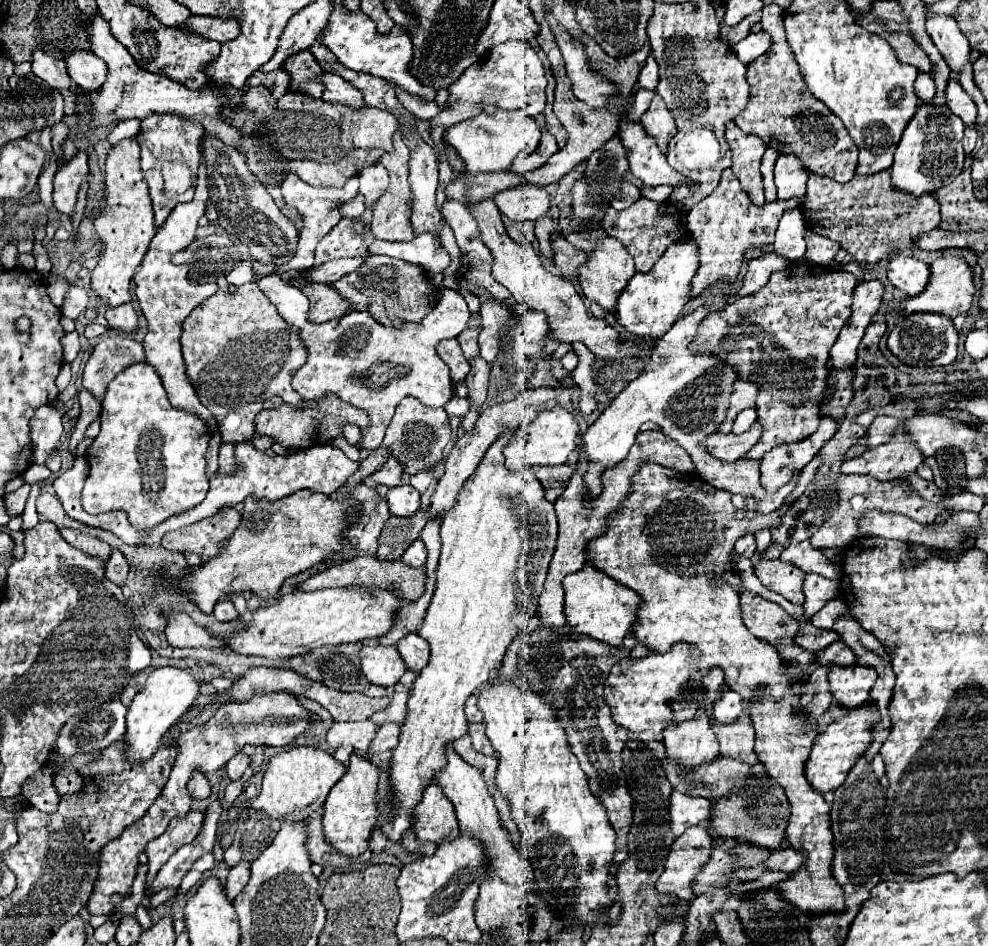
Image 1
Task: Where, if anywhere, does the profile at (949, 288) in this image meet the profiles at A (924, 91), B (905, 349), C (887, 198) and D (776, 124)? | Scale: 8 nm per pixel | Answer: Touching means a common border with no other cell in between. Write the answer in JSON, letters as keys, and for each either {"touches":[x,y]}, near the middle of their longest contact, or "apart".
{"A":"apart","B":{"touches":[929,312]},"C":"apart","D":"apart"}

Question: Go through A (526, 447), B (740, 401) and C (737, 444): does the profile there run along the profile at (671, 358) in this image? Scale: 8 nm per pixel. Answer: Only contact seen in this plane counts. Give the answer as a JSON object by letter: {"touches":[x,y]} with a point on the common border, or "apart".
{"A":{"touches":[577,444]},"B":{"touches":[727,406]},"C":{"touches":[711,453]}}

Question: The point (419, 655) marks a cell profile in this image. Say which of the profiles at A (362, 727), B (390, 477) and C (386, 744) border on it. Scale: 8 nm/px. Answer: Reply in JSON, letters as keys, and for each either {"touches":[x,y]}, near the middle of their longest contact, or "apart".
{"A":"apart","B":"apart","C":"apart"}

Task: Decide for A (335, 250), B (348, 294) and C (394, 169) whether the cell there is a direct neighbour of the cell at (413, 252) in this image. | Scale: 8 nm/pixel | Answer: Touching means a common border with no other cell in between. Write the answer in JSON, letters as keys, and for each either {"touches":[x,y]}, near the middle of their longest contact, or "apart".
{"A":{"touches":[365,240]},"B":{"touches":[397,258]},"C":{"touches":[387,240]}}

